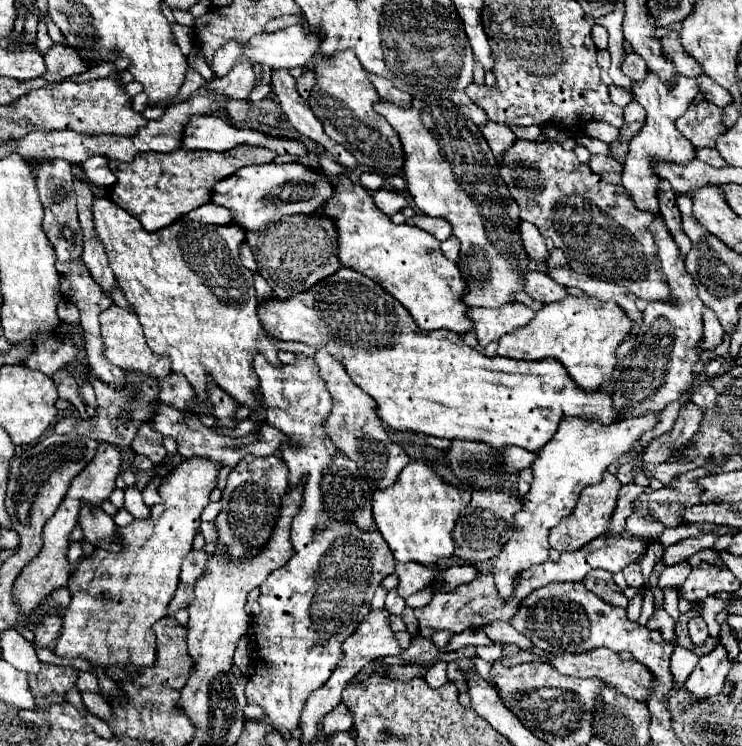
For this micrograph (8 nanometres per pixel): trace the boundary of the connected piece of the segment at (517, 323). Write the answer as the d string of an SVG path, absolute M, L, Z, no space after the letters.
M514 302L498 308L472 308L470 318L474 322L474 332L482 348L486 348L492 340L500 340L504 334L528 324L534 318L534 310Z

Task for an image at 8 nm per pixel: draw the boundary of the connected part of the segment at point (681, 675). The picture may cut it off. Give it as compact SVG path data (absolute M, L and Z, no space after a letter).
M674 648L674 654L672 654L672 660L670 660L670 668L672 668L672 676L676 678L676 686L680 688L684 684L684 680L688 678L688 674L692 672L692 668L696 666L698 662L698 656L692 654L690 650L686 648Z

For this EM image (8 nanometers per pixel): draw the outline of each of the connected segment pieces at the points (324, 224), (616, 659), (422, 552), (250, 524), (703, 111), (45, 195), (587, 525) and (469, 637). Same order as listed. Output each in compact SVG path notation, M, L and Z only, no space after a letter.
M318 212L284 216L282 220L268 224L264 230L246 232L246 242L254 252L260 274L266 278L278 298L292 298L298 292L306 292L342 268L338 258L336 224Z
M596 648L590 652L582 652L582 654L550 654L546 660L550 666L554 666L560 674L568 674L568 676L580 676L580 678L598 678L602 682L606 682L608 686L614 686L616 690L620 690L622 694L636 698L636 694L648 694L650 690L650 682L652 682L652 674L648 674L648 670L644 670L644 666L640 666L640 662L636 660L622 660L616 652L608 650L608 648Z
M412 460L398 474L396 482L384 490L374 490L374 520L398 562L418 562L434 568L436 560L454 552L452 530L460 508L470 502L470 492L446 484L424 460Z
M244 456L236 468L228 474L226 490L222 494L222 510L216 518L218 526L218 552L228 550L232 558L240 558L248 550L260 550L276 524L276 518L280 514L280 502L282 494L288 490L288 466L276 458L256 458L256 456Z
M704 100L690 104L688 110L676 120L676 128L696 148L714 148L716 138L726 130L722 122L722 108Z
M54 158L44 162L36 170L36 182L40 200L44 206L44 234L50 240L60 262L72 262L82 256L82 230L76 216L76 194L74 194L74 170L68 160Z
M604 472L604 478L602 478L600 484L584 488L582 494L580 494L580 498L578 498L576 508L568 516L564 516L550 530L550 546L554 550L558 550L558 552L572 552L572 550L578 550L578 548L586 546L590 540L606 534L608 526L610 526L610 518L612 518L612 514L616 510L616 500L618 500L620 488L622 488L622 484L610 472Z
M472 628L472 630L466 630L466 632L454 634L454 636L450 638L448 648L440 648L440 650L442 650L442 652L452 652L452 650L458 650L458 648L468 646L468 644L472 644L472 646L488 646L488 644L492 644L492 642L486 638L486 634L484 634L480 628Z

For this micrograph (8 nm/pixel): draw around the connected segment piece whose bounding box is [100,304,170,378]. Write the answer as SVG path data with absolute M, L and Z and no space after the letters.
M112 304L108 310L100 314L100 324L102 324L102 338L106 344L106 358L120 366L122 370L144 370L146 374L156 374L156 378L162 378L170 374L170 358L168 356L156 356L142 334L142 326L136 318L136 312L130 308L122 308Z

